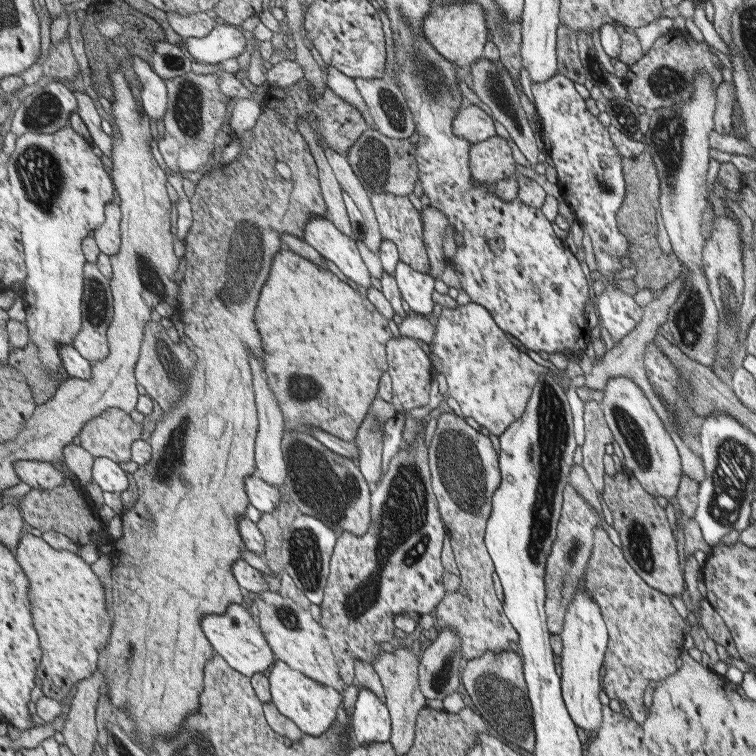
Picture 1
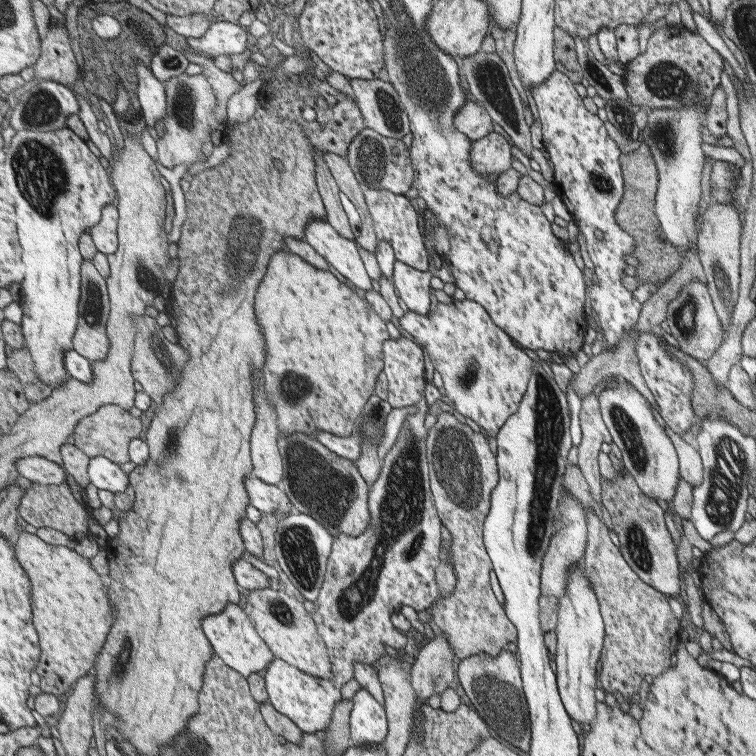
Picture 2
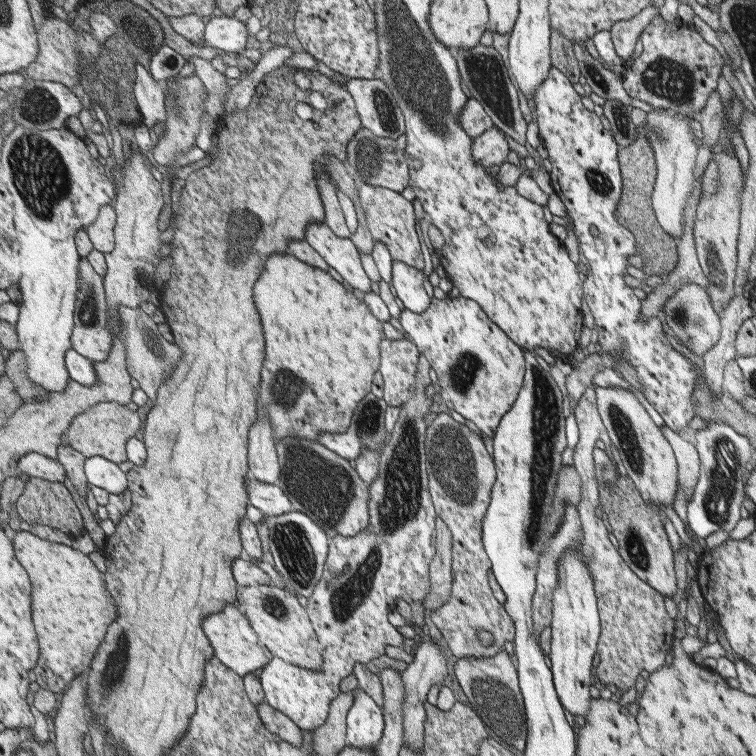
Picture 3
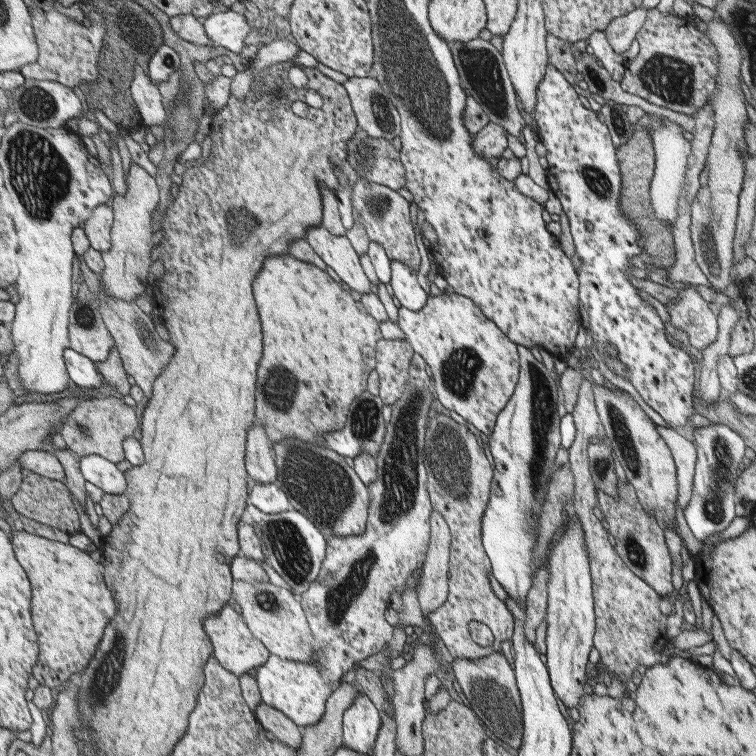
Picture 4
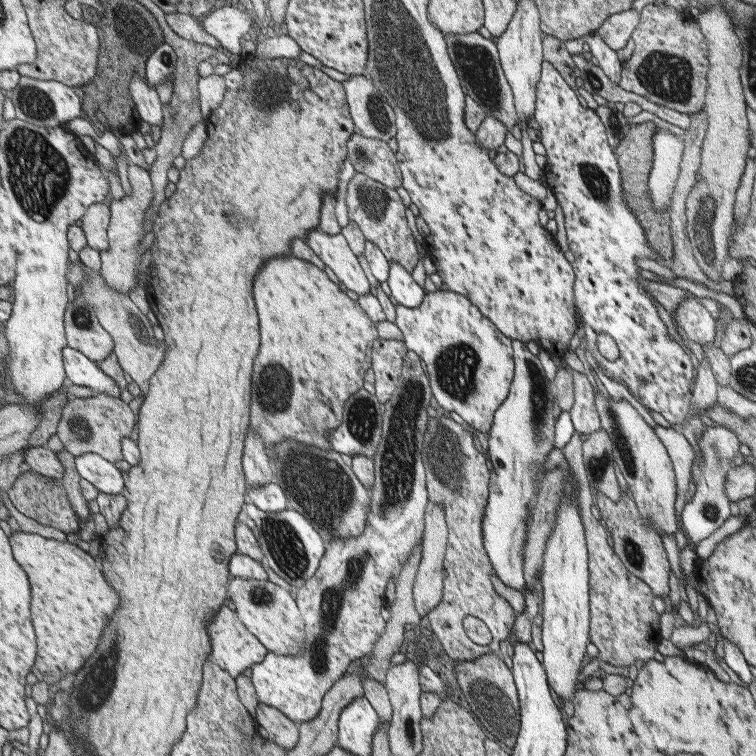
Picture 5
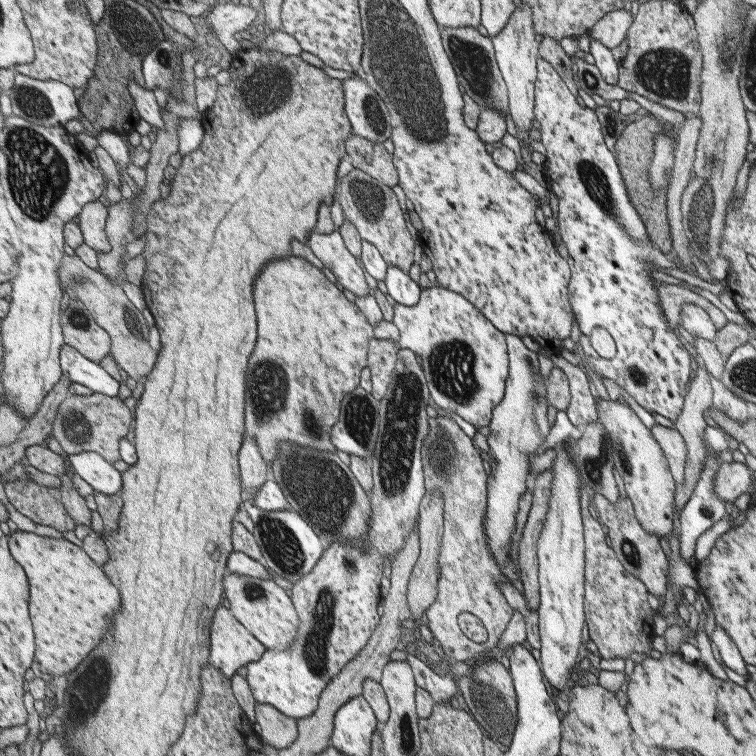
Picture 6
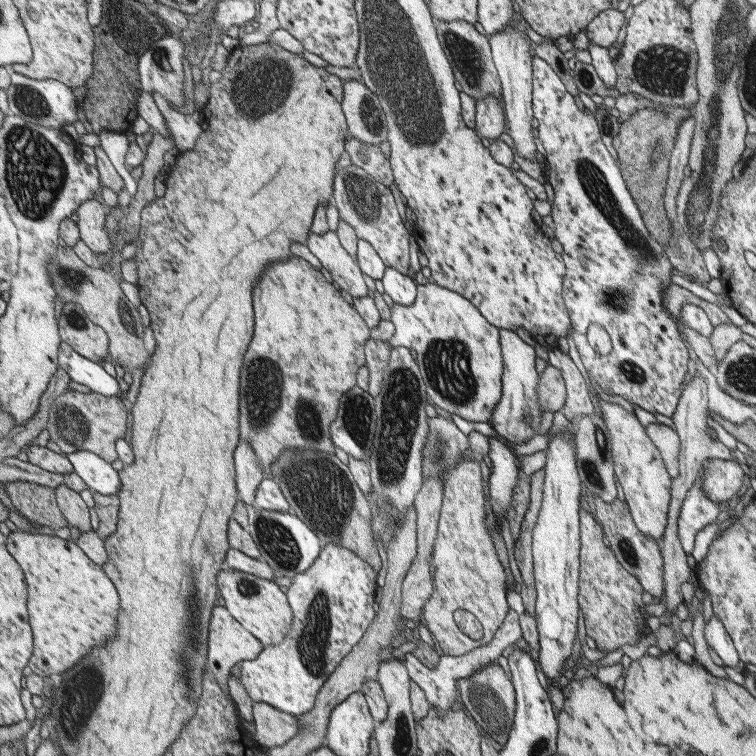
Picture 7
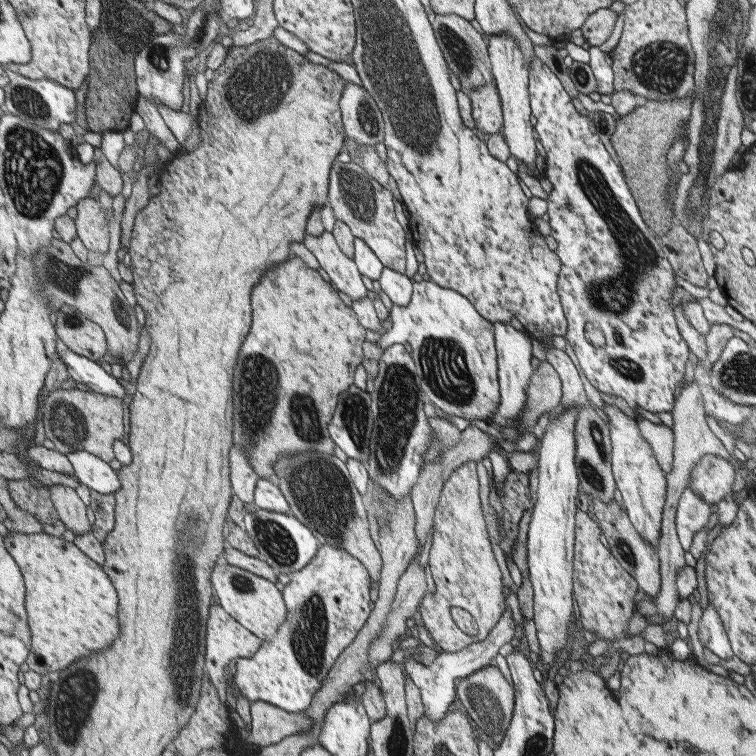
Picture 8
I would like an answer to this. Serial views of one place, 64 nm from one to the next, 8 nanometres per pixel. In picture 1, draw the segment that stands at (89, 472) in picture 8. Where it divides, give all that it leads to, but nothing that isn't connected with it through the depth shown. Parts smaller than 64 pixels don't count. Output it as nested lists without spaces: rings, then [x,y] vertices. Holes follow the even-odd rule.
[[[96,458],[93,466],[93,481],[103,492],[122,493],[130,487],[129,476],[117,462],[109,458]]]

